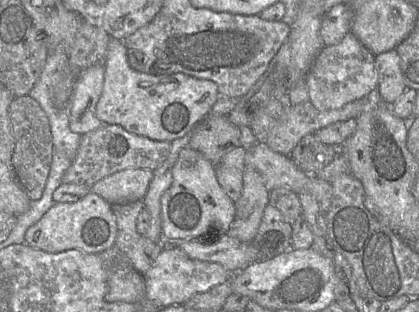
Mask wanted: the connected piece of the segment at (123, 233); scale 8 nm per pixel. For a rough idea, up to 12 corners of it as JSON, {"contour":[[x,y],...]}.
{"contour":[[143,200],[112,205],[115,246],[144,275],[163,248],[138,233]]}

